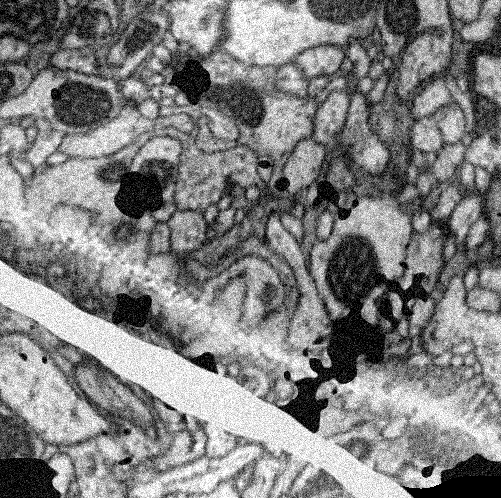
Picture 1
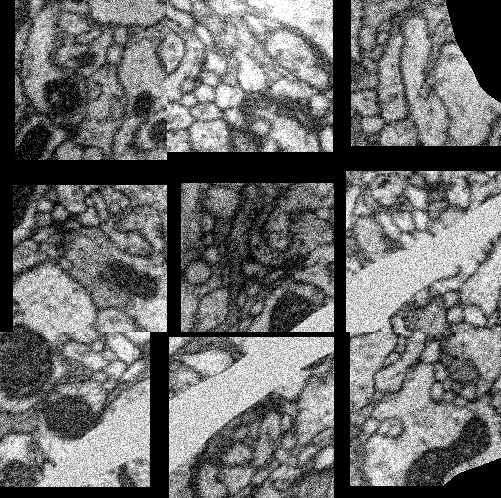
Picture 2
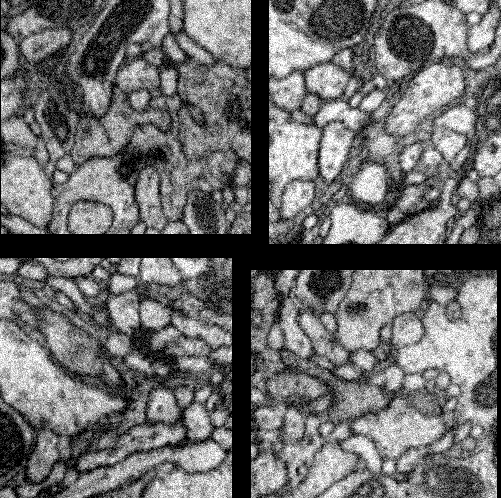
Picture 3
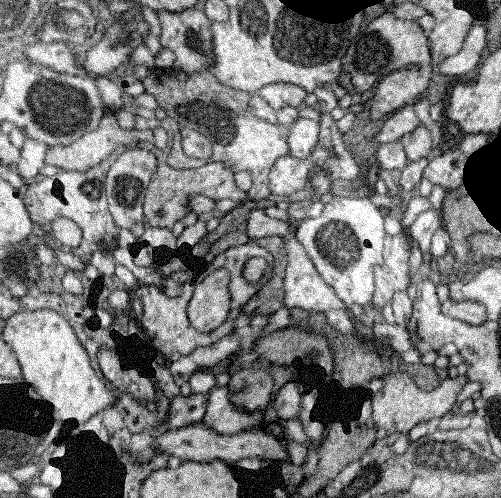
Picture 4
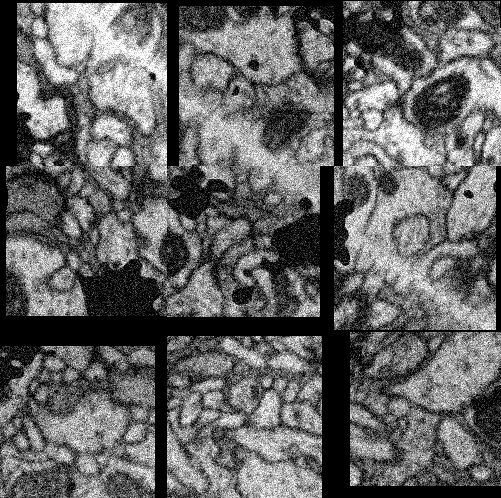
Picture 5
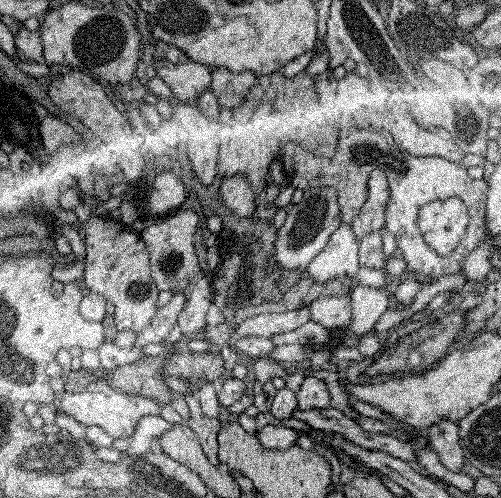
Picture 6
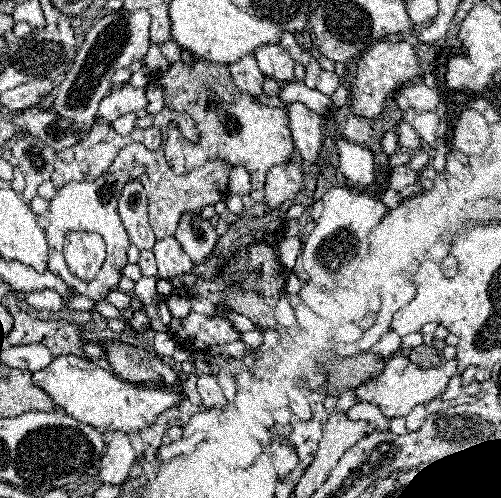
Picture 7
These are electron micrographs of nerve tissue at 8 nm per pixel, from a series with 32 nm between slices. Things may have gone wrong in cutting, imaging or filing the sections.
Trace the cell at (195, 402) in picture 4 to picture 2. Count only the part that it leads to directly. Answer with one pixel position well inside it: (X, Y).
(394, 105)

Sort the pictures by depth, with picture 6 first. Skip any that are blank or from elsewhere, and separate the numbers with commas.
6, 3, 7, 2, 5, 1, 4

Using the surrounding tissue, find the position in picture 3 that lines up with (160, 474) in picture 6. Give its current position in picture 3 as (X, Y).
(356, 494)

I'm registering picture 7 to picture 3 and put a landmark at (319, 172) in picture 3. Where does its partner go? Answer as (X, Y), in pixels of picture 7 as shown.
(301, 157)

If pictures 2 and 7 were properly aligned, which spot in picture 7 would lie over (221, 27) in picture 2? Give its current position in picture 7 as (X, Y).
(89, 322)

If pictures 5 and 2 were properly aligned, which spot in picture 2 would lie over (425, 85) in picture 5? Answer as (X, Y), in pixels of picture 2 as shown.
(53, 118)

